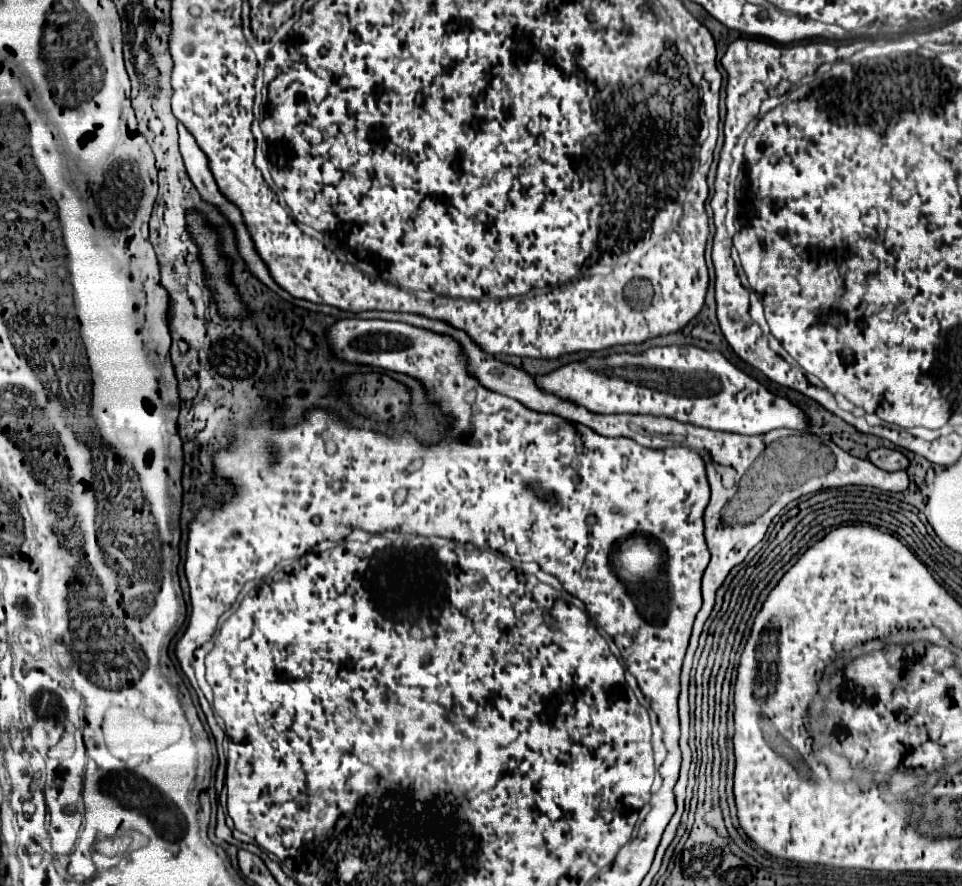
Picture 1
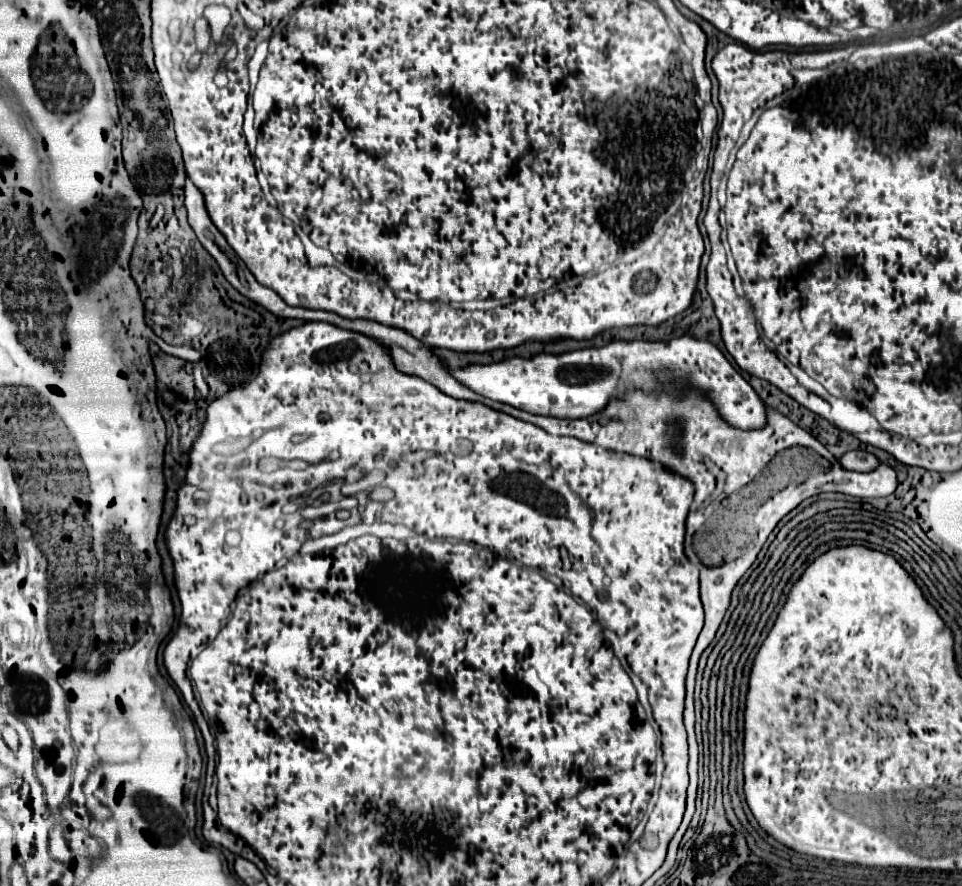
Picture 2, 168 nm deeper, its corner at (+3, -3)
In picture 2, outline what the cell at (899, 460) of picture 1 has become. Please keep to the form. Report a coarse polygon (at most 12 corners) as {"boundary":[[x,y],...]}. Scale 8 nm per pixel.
{"boundary":[[849,451],[839,463],[851,471],[873,471],[881,461],[867,451]]}

